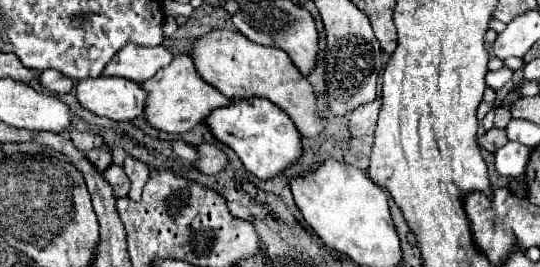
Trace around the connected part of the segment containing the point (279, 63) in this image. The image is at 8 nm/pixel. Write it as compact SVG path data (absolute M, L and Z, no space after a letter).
M213 29L193 41L189 55L197 67L199 77L219 89L225 97L265 97L283 109L295 127L301 129L301 135L307 137L317 137L319 131L325 129L327 121L317 113L317 99L313 95L311 83L299 73L289 57L285 57L283 49L257 45L245 39L239 31Z

